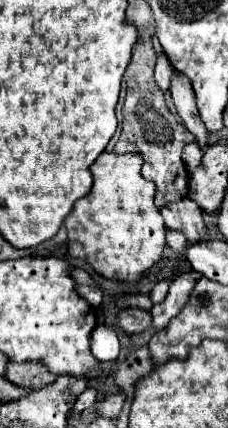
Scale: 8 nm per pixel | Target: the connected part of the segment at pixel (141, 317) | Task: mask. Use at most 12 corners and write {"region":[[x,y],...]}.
{"region":[[129,307],[119,313],[125,333],[141,333],[151,327],[151,315]]}

